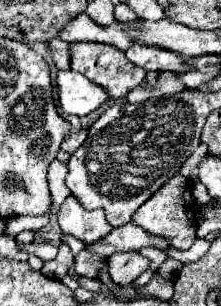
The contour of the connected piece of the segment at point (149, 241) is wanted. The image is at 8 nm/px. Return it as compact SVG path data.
M124 224L120 228L114 228L104 240L86 246L96 254L102 256L112 256L112 252L128 252L128 250L142 250L144 246L154 246L154 248L168 248L168 240L160 238L160 236L152 236L148 232L144 232L140 226L136 224Z

